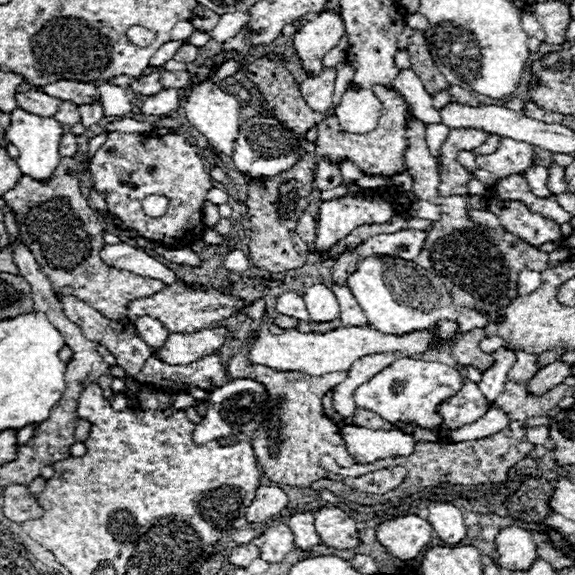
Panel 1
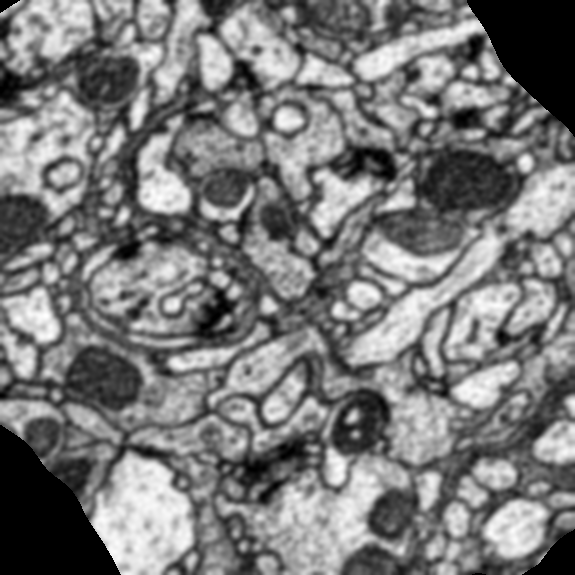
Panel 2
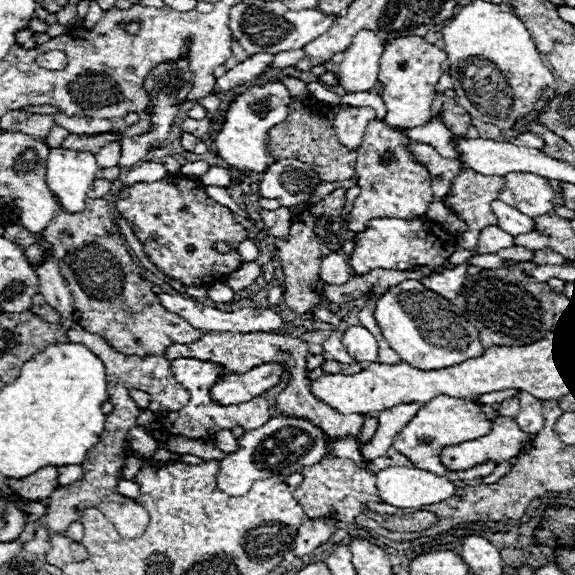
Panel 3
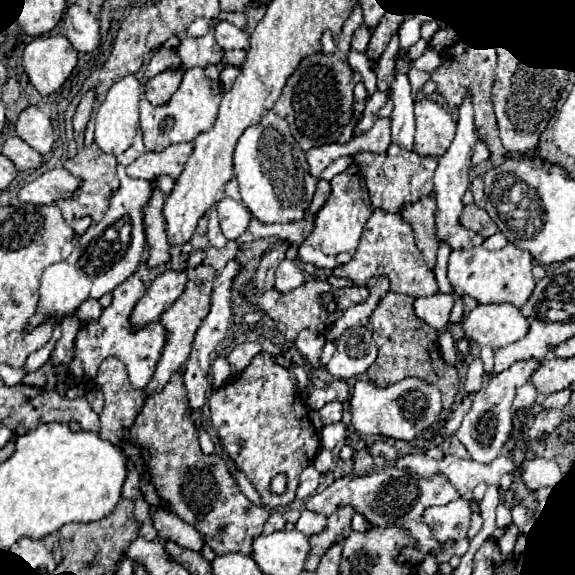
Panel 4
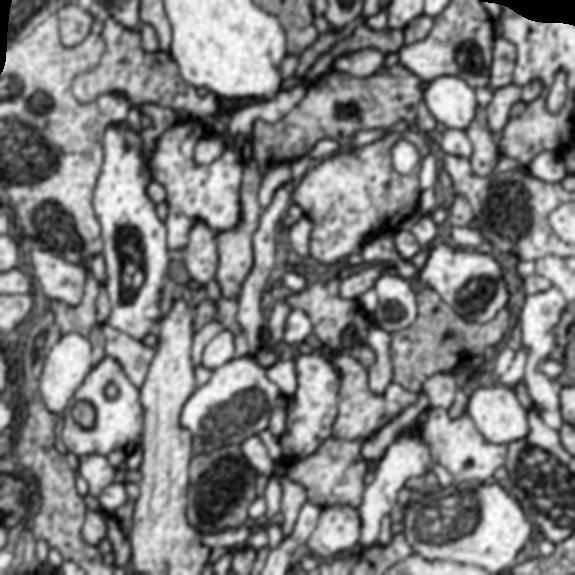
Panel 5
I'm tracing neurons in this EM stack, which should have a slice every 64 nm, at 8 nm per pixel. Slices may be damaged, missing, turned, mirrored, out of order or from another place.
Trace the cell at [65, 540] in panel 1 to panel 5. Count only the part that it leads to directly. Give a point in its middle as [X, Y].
[27, 90]

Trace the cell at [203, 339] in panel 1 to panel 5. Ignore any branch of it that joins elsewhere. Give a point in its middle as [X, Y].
[201, 259]

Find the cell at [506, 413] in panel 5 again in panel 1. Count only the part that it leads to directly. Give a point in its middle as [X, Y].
[315, 38]

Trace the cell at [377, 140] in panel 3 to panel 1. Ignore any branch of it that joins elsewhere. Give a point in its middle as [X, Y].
[381, 152]

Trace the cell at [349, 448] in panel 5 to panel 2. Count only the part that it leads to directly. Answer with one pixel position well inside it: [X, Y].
[384, 108]

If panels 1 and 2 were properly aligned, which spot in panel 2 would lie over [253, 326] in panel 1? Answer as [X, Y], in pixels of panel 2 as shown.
[319, 353]

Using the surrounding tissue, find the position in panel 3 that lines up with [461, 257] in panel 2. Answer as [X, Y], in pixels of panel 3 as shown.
[460, 366]

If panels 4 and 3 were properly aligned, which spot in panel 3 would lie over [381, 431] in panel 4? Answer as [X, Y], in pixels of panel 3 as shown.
[222, 124]

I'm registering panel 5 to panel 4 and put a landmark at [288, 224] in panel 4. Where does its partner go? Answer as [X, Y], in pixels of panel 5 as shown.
[267, 376]

